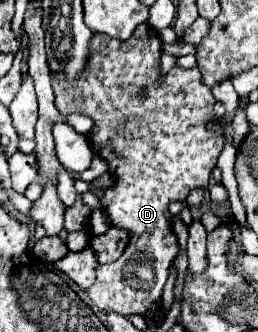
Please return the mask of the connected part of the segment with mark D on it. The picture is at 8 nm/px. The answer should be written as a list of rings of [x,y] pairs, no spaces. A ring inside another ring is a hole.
[[[141,23],[127,41],[93,33],[81,77],[67,79],[65,73],[51,73],[55,107],[59,109],[59,113],[65,117],[79,113],[93,119],[87,141],[91,151],[105,159],[105,163],[109,165],[111,183],[109,187],[91,187],[91,193],[99,197],[105,215],[111,219],[109,223],[113,227],[129,231],[129,241],[123,255],[109,265],[99,265],[97,281],[87,289],[89,299],[101,311],[115,311],[119,315],[143,315],[143,311],[147,311],[147,303],[153,303],[161,297],[169,267],[179,253],[177,235],[169,221],[169,203],[185,201],[189,191],[197,187],[207,189],[211,169],[215,167],[223,147],[223,139],[207,131],[205,127],[205,123],[215,117],[215,99],[211,89],[201,83],[199,69],[183,69],[175,65],[167,75],[161,75],[161,45],[163,43],[159,39],[159,33],[153,31],[147,23]]]

